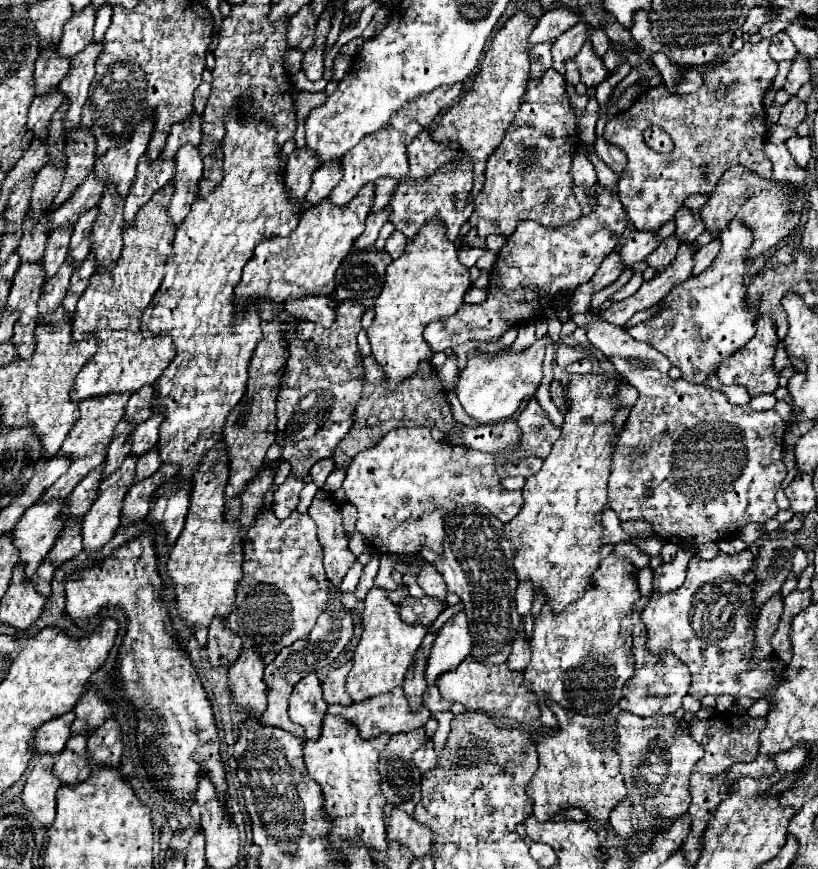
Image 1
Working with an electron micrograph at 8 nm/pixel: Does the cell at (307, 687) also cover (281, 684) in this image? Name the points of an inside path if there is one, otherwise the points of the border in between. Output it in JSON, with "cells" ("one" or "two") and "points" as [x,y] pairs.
{"cells":"two","points":[[305,740],[305,729],[302,728],[302,725],[293,723],[290,720],[288,700],[293,687],[303,677],[315,672]]}

